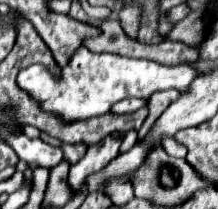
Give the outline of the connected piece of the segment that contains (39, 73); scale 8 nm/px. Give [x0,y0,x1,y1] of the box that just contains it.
[18,48,202,122]

